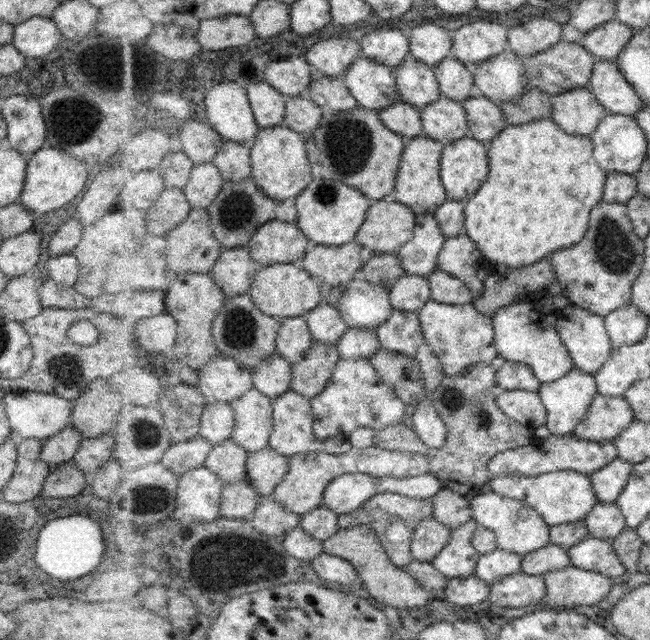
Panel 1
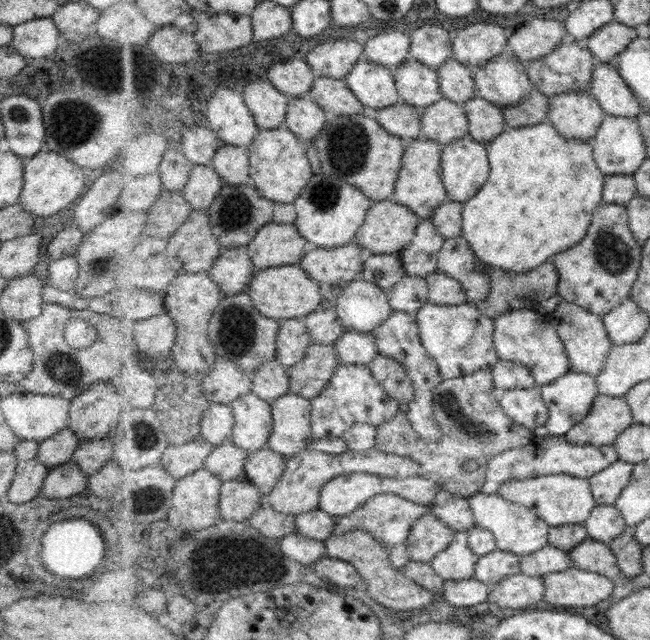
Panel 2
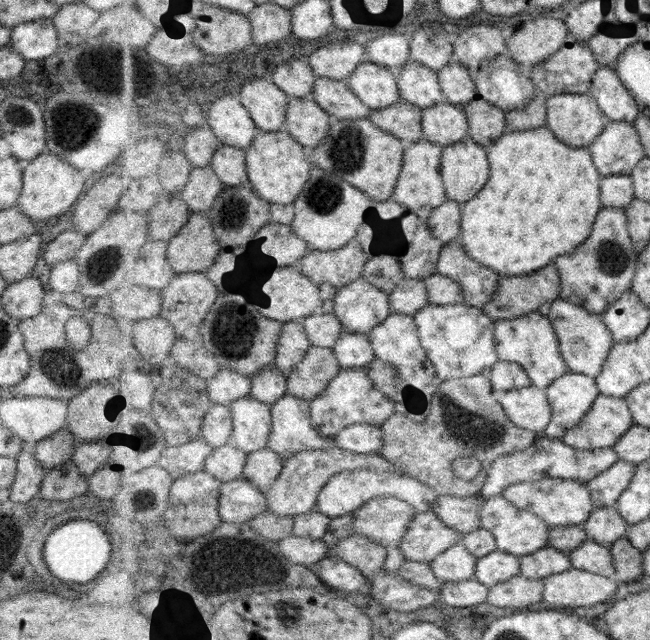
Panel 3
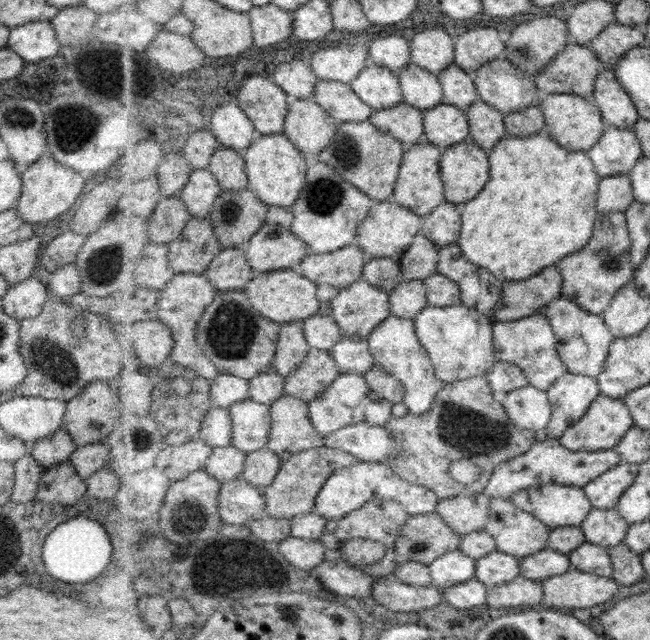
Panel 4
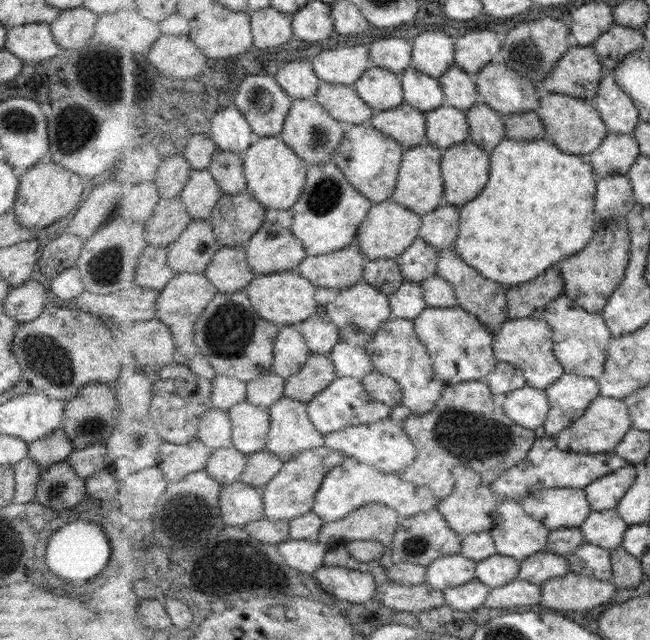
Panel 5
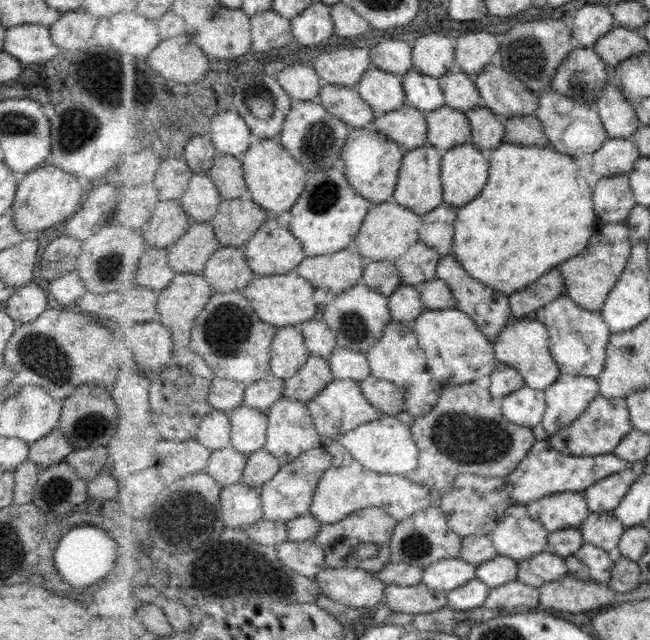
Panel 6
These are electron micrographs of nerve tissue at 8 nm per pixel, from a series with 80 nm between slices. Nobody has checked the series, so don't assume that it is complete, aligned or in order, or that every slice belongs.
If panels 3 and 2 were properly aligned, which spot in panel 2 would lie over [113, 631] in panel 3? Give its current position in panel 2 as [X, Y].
[113, 631]

